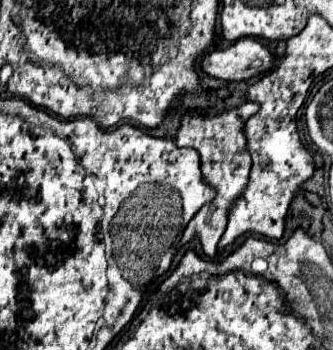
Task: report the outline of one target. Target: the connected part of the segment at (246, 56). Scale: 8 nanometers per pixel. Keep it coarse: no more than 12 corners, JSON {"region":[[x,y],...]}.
{"region":[[240,38],[212,50],[202,68],[214,78],[248,80],[270,70],[276,52]]}

